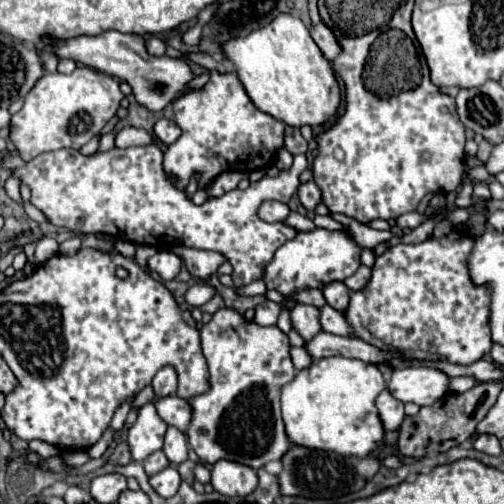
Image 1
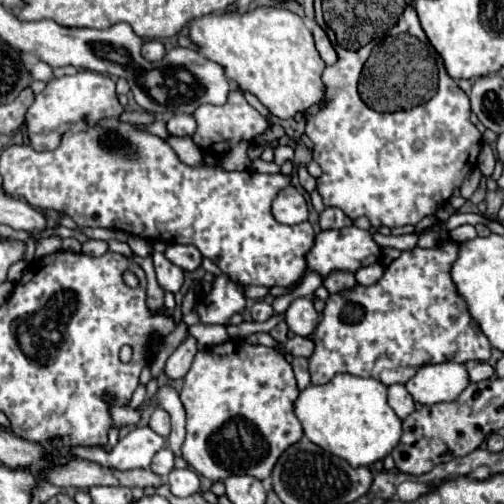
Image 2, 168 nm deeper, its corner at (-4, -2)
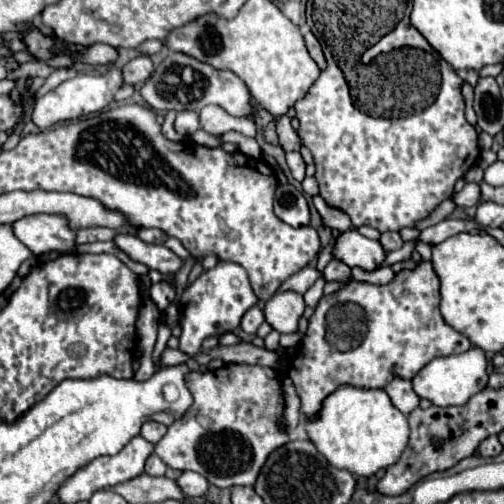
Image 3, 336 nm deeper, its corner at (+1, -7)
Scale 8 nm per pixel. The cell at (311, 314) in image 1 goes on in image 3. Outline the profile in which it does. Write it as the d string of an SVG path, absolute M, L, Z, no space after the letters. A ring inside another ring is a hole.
M278 292L264 304L266 322L280 334L296 332L298 320L304 314L304 296L298 292Z

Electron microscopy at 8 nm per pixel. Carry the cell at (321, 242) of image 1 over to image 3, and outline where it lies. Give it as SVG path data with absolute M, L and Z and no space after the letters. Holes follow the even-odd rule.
M346 230L338 236L334 258L346 262L348 266L360 266L362 270L376 270L384 258L386 250L380 240L370 240L362 236L358 230Z

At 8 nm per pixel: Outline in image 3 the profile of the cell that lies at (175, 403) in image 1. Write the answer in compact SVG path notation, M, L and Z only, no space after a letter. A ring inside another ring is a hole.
M146 422L142 426L142 432L140 432L140 436L146 438L148 442L152 442L152 444L156 444L164 434L166 434L166 426L158 424L158 422Z

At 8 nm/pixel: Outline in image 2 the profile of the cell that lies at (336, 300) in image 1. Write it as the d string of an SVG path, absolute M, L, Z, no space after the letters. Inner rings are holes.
M335 271L335 273L331 273L331 275L323 281L323 285L327 287L329 295L335 295L335 293L339 293L339 291L345 291L345 289L355 287L357 281L355 281L353 273L349 273L349 271Z

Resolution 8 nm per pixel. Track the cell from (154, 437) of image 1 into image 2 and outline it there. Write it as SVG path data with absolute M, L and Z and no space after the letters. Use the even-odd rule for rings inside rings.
M137 425L131 429L113 451L105 451L103 447L75 447L75 457L95 461L105 467L115 467L121 471L127 469L145 469L151 465L153 455L165 447L165 437L151 431L149 425Z

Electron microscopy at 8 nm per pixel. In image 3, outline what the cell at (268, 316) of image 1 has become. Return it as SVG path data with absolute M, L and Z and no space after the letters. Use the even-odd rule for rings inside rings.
M254 306L254 308L250 308L244 316L242 316L242 322L240 322L240 328L246 332L246 334L256 334L256 330L258 330L258 326L264 322L264 312L258 308L258 306Z

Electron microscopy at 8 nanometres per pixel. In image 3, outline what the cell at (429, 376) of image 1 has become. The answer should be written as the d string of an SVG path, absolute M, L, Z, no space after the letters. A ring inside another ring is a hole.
M472 346L466 352L452 354L452 356L440 356L430 360L414 378L414 390L420 398L428 398L436 406L462 406L470 396L478 394L488 384L488 358L482 348Z

